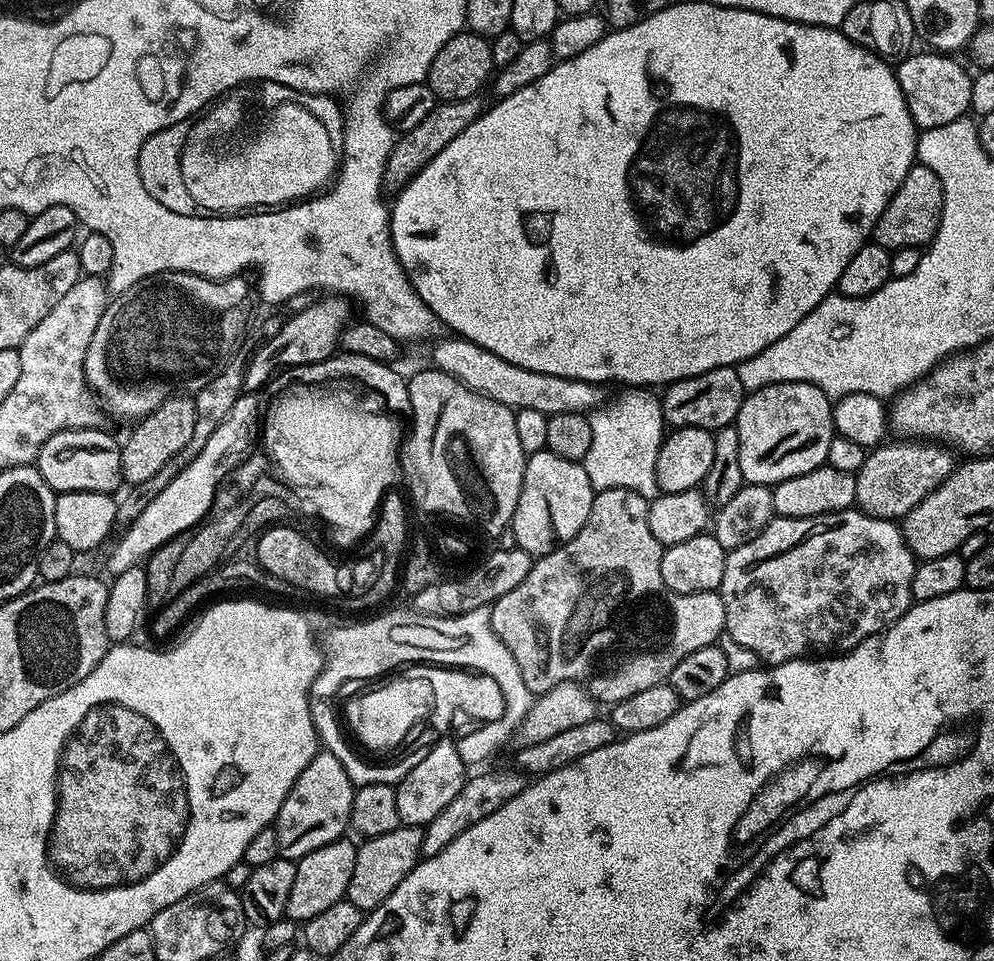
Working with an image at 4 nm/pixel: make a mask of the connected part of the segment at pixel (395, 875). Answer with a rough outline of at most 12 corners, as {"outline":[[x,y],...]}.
{"outline":[[405,824],[356,849],[346,897],[365,914],[414,870],[423,827]]}

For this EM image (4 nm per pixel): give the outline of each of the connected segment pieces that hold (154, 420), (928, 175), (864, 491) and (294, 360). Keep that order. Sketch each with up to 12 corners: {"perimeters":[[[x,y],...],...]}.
{"perimeters":[[[171,396],[123,441],[124,484],[154,478],[194,438],[196,402]],[[917,162],[871,239],[916,250],[936,237],[944,191]],[[920,438],[865,455],[855,507],[893,522],[952,473],[953,453]],[[339,294],[291,313],[250,356],[244,392],[279,364],[319,365],[353,319]]]}

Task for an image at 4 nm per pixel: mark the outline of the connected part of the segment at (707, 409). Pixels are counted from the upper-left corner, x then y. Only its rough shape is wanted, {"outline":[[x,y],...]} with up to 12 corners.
{"outline":[[735,367],[673,380],[664,423],[719,430],[736,423],[746,389]]}

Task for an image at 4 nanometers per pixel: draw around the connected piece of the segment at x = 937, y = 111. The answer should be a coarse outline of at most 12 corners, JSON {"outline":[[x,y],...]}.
{"outline":[[935,50],[903,57],[896,81],[920,130],[972,107],[970,72]]}

